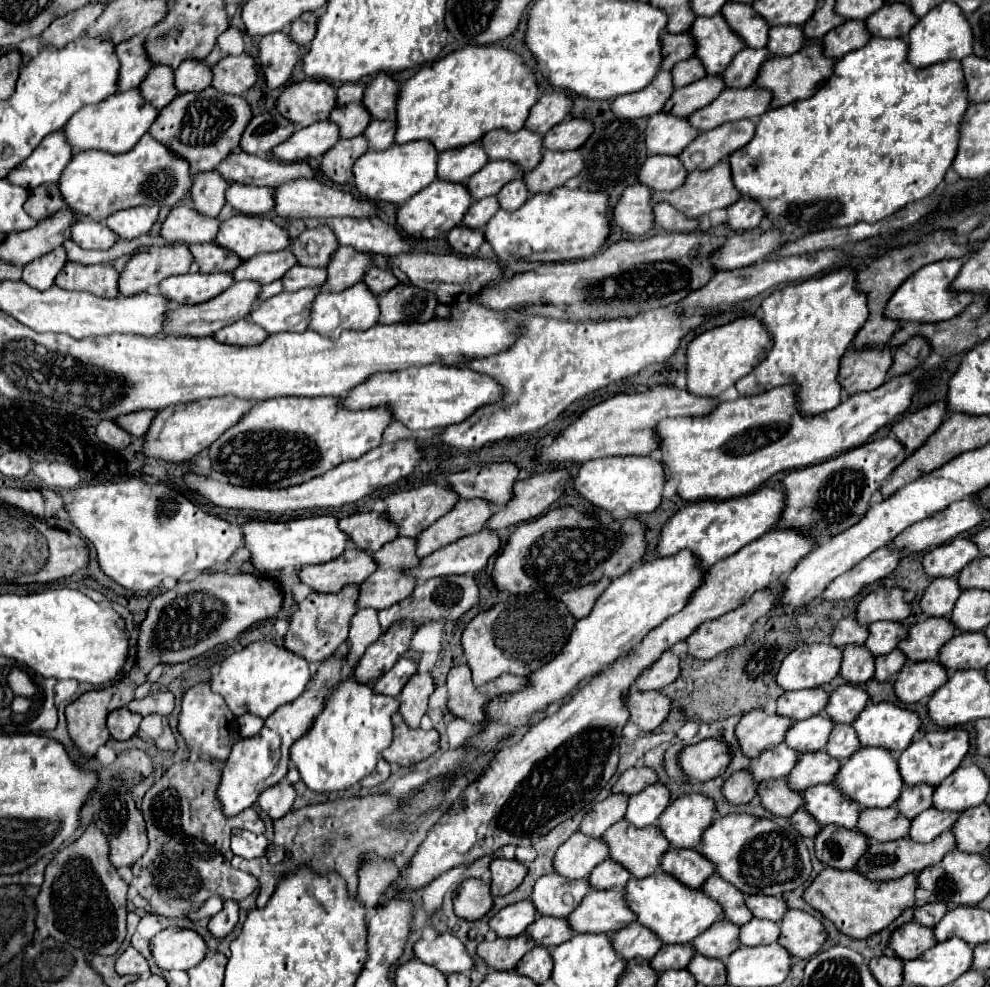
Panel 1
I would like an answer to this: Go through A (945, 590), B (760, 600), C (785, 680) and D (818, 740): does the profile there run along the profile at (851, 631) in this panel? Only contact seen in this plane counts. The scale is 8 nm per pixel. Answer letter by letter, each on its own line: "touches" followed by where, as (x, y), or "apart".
A: apart
B: apart
C: touches (834, 645)
D: apart

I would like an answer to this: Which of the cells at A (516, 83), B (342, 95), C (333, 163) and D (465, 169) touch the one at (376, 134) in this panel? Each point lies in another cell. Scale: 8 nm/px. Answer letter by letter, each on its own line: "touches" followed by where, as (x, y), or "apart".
A: touches (395, 131)
B: apart
C: touches (366, 140)
D: apart

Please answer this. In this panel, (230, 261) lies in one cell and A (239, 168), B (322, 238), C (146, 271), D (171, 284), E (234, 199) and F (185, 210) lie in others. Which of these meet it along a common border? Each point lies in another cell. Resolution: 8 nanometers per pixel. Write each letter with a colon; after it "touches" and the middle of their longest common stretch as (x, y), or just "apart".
A: apart
B: apart
C: touches (190, 252)
D: touches (214, 273)
E: apart
F: touches (200, 242)

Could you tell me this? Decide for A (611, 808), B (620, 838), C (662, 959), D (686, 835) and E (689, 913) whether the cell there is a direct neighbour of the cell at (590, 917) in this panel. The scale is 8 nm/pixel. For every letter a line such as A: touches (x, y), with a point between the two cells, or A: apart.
A: apart
B: apart
C: apart
D: apart
E: touches (627, 905)

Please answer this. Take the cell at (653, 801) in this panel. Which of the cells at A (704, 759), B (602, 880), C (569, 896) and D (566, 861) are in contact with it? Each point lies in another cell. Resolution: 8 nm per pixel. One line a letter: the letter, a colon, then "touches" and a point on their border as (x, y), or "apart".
A: apart
B: apart
C: apart
D: apart

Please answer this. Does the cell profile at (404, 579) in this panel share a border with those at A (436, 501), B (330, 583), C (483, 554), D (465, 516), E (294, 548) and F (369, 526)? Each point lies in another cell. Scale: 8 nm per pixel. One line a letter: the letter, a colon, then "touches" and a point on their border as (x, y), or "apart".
A: touches (407, 536)
B: touches (374, 569)
C: touches (415, 568)
D: touches (415, 549)
E: apart
F: touches (385, 543)

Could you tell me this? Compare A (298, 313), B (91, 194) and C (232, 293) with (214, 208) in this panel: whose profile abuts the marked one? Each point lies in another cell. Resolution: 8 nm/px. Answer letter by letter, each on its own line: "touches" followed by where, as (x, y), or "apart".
A: apart
B: touches (190, 187)
C: apart

